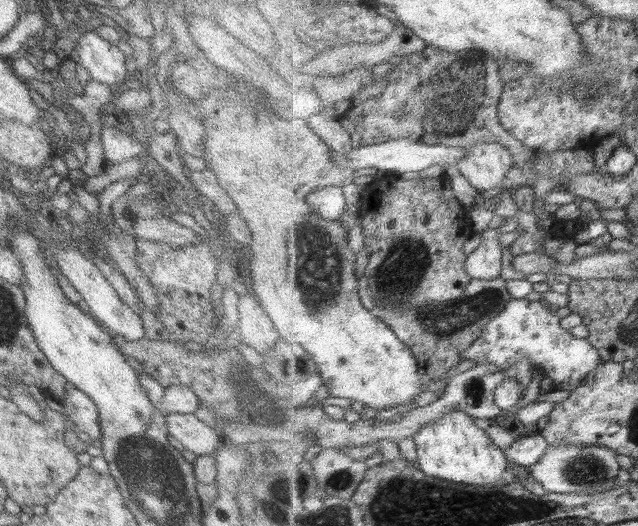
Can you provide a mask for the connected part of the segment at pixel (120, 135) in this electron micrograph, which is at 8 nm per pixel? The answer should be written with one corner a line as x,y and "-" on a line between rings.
102,127
99,132
102,157
106,164
121,164
134,156
145,152
144,145
138,137
132,139
131,132
124,129

